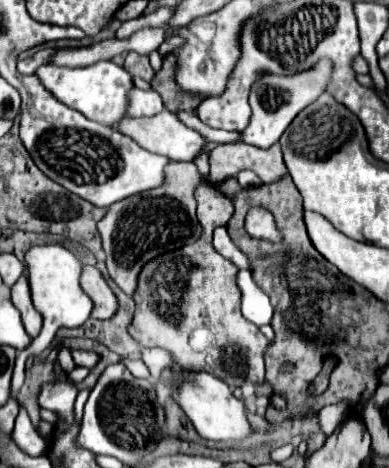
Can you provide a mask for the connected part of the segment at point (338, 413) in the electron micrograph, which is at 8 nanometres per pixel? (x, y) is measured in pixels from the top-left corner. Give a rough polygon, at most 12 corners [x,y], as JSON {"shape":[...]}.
{"shape":[[347,402],[325,406],[319,424],[329,436],[349,410]]}

